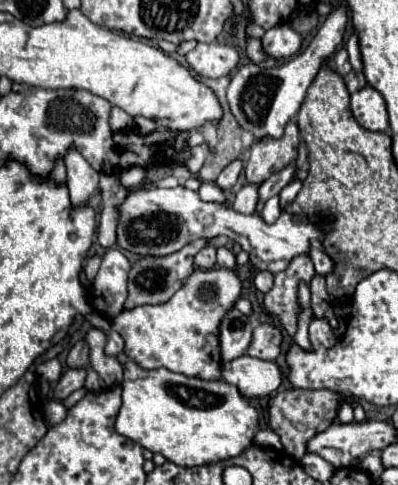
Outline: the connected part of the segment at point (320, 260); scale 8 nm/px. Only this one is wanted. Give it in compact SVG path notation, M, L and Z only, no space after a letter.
M314 241L314 243L312 243L310 257L312 257L312 261L314 261L314 269L316 269L318 275L324 275L324 277L326 277L326 275L330 275L330 273L334 271L334 267L336 267L334 259L326 253L322 241Z

